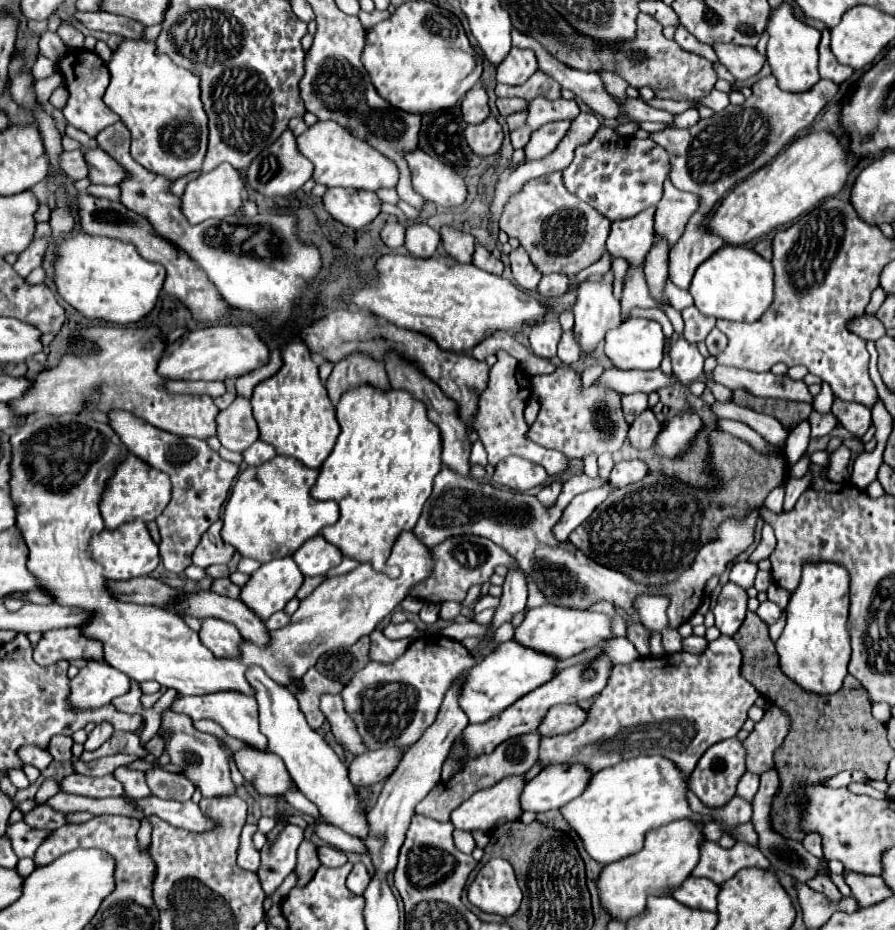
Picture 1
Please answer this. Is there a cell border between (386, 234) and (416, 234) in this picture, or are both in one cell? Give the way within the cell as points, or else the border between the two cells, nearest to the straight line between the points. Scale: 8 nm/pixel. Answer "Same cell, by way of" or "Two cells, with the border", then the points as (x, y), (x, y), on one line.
Two cells, with the border (403, 249), (403, 246), (405, 244), (407, 223)

